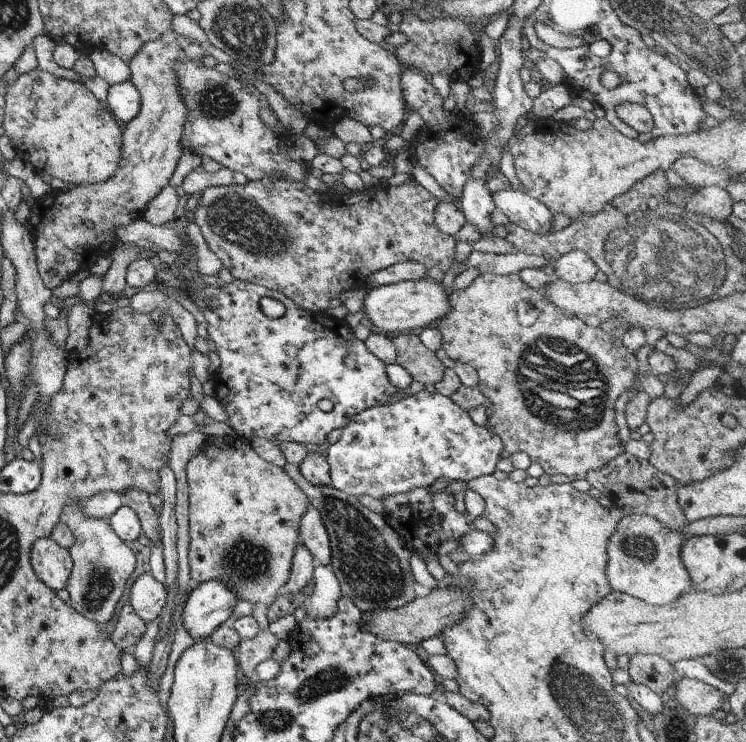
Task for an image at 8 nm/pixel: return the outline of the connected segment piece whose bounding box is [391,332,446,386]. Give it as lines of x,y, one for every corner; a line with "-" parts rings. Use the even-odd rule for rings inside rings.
409,332
399,333
391,339
397,358
394,364
399,364
411,380
419,384
437,384
443,380
445,366
419,341
419,337

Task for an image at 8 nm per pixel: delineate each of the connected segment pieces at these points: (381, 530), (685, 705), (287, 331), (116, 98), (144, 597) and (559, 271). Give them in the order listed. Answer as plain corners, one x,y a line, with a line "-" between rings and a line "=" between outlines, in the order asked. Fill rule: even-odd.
285,463
282,469
321,516
329,540
330,565
340,595
347,596
361,615
377,610
393,610
411,602
416,596
413,590
415,581
409,567
411,553
399,542
385,518
363,507
354,496
332,486
311,486
296,465
=
688,678
673,684
668,694
681,704
683,710
687,710
687,714
694,717
719,714
719,707
725,700
723,692
717,688
=
239,279
218,287
203,285
191,296
186,296
207,322
206,332
209,340
214,342
214,350
219,358
219,370
208,378
213,382
215,399
227,414
229,428
246,440
265,438
276,445
281,442
296,442
305,446
324,444
326,435
333,428
343,428
352,416
372,406
386,405
387,400
399,392
393,384
389,384
390,377
384,362
375,358
365,348
364,342
353,336
353,332
349,334
349,331
342,329
343,332
339,333
341,329
337,330
332,317
323,311
305,310
284,294
-
207,294
217,300
213,310
206,308
204,299
-
267,296
283,304
285,314
281,318
267,318
259,310
259,300
-
323,399
332,403
328,412
317,407
317,403
=
130,81
114,84
107,89
105,102
115,120
127,124
139,110
139,94
=
147,572
135,578
126,600
135,610
135,614
148,623
161,614
161,609
165,606
165,597
163,585
=
580,250
563,254
551,265
554,278
569,284
581,284
593,280
593,276
597,273
597,265
593,264
593,259

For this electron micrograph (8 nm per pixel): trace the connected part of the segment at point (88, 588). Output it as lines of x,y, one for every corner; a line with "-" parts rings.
78,502
65,504
60,520
67,524
75,538
73,546
68,548
72,569
64,588
69,596
67,606
83,618
104,626
123,594
125,581
135,568
134,554
111,530
108,521
83,516

